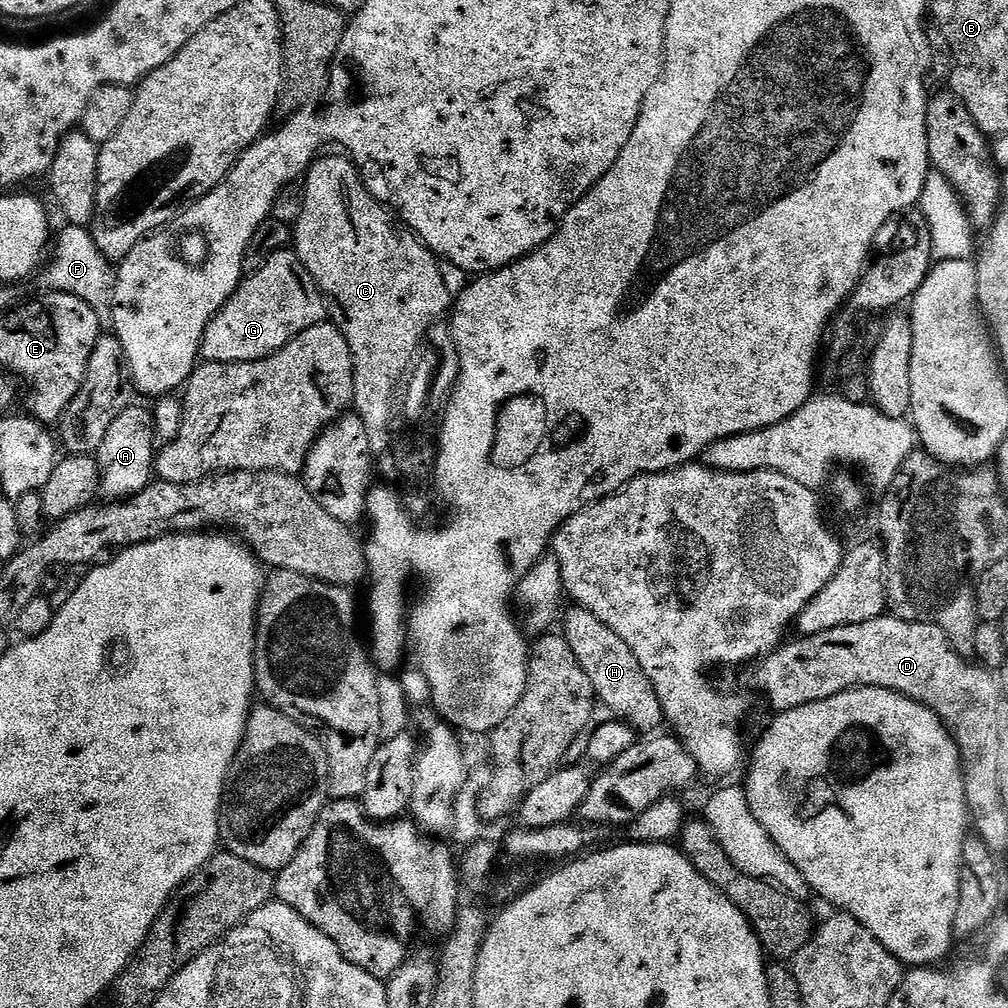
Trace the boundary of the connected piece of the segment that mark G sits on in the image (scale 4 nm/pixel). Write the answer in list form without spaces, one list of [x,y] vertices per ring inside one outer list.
[[[295,251],[276,252],[212,317],[200,342],[200,356],[213,364],[241,364],[270,356],[298,332],[319,324],[326,316],[326,300]]]

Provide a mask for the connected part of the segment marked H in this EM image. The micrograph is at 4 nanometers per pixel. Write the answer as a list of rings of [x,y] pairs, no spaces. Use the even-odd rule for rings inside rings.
[[[572,606],[569,612],[567,609],[563,613],[563,624],[564,640],[570,650],[574,650],[578,666],[586,670],[586,678],[590,678],[590,686],[596,691],[597,701],[603,706],[605,704],[615,719],[623,720],[640,734],[651,733],[656,730],[651,728],[665,723],[664,711],[650,678],[646,678],[642,666],[638,666],[638,658],[634,658],[630,646],[626,646],[626,642],[622,642],[622,638],[618,638],[618,634],[614,634],[606,622],[602,622],[590,610]]]

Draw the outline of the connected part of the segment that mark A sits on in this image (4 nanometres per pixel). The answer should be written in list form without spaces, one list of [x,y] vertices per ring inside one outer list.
[[[121,407],[116,417],[110,422],[110,426],[106,430],[104,440],[98,449],[98,488],[102,493],[105,492],[109,501],[123,500],[129,496],[135,495],[148,487],[150,480],[148,476],[154,468],[154,433],[150,423],[150,412],[144,408],[128,408]]]

